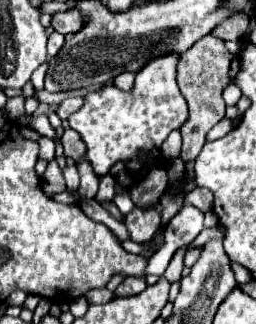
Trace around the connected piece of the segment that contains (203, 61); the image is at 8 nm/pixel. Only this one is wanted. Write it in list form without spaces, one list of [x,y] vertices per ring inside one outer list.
[[[214,35],[202,37],[200,41],[196,41],[196,45],[192,45],[192,49],[188,49],[188,53],[180,55],[178,87],[184,99],[188,101],[190,109],[190,119],[182,127],[182,153],[180,153],[182,161],[194,161],[202,145],[206,143],[206,133],[216,125],[216,121],[224,119],[226,103],[222,99],[222,91],[234,81],[236,73],[238,73],[238,55],[232,55],[226,49],[224,41]]]

